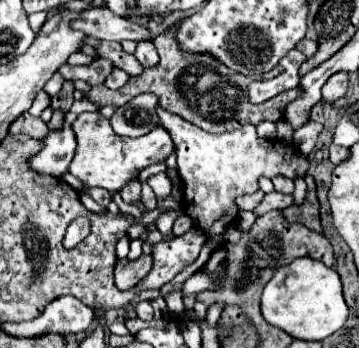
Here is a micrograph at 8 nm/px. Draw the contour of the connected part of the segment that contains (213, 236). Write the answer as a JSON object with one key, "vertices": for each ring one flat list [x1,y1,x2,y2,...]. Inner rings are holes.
{"vertices":[[162,107,158,109,158,117,160,117,160,125,168,129,168,133,172,135,174,145,176,145,178,169,180,169,180,177,184,181,182,209,194,221,194,227,202,229,208,237,198,261,188,265,186,271,176,275,172,283,168,283,166,287,160,289,160,293,164,297,170,291,182,289,182,283,192,273,196,273,198,269,202,269,206,265,206,261,210,259,210,253,212,253,212,243,220,243,224,239,226,229,238,219,238,211,236,211,236,203,234,203,234,199,238,195,256,193,258,179,262,175,264,177,282,175,288,179,306,177,308,157,292,143,282,143,278,139,274,139,274,141,258,139,256,129,252,125,246,125,244,129,238,129,238,131,212,135,212,133,202,131,200,127,194,127,192,123,184,121,184,119,180,119,178,115,164,111]]}

